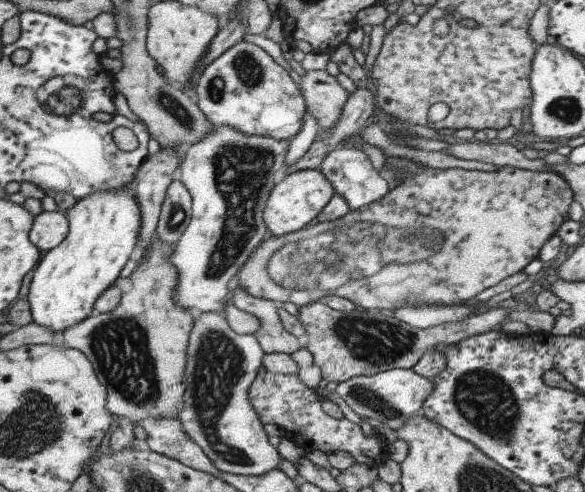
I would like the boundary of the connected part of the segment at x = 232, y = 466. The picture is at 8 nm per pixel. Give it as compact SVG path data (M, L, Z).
M221 312L193 317L184 355L182 406L177 411L182 429L220 472L260 476L277 471L282 457L267 441L262 422L248 402L249 386L264 356L258 341L253 335L237 335Z

